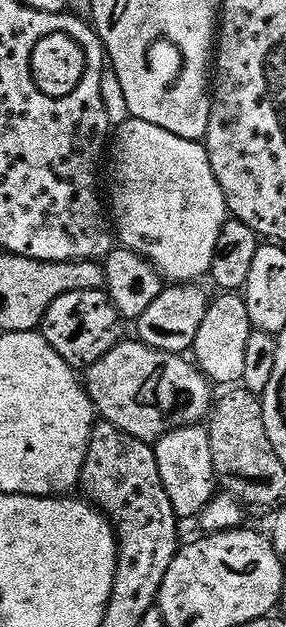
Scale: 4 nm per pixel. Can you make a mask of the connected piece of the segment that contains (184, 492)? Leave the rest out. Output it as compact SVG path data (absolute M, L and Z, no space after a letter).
M202 425L183 426L177 434L178 436L161 438L154 443L155 459L161 472L161 484L169 496L169 504L173 504L175 517L180 520L195 520L217 494L213 452L209 440L204 436L205 430Z

